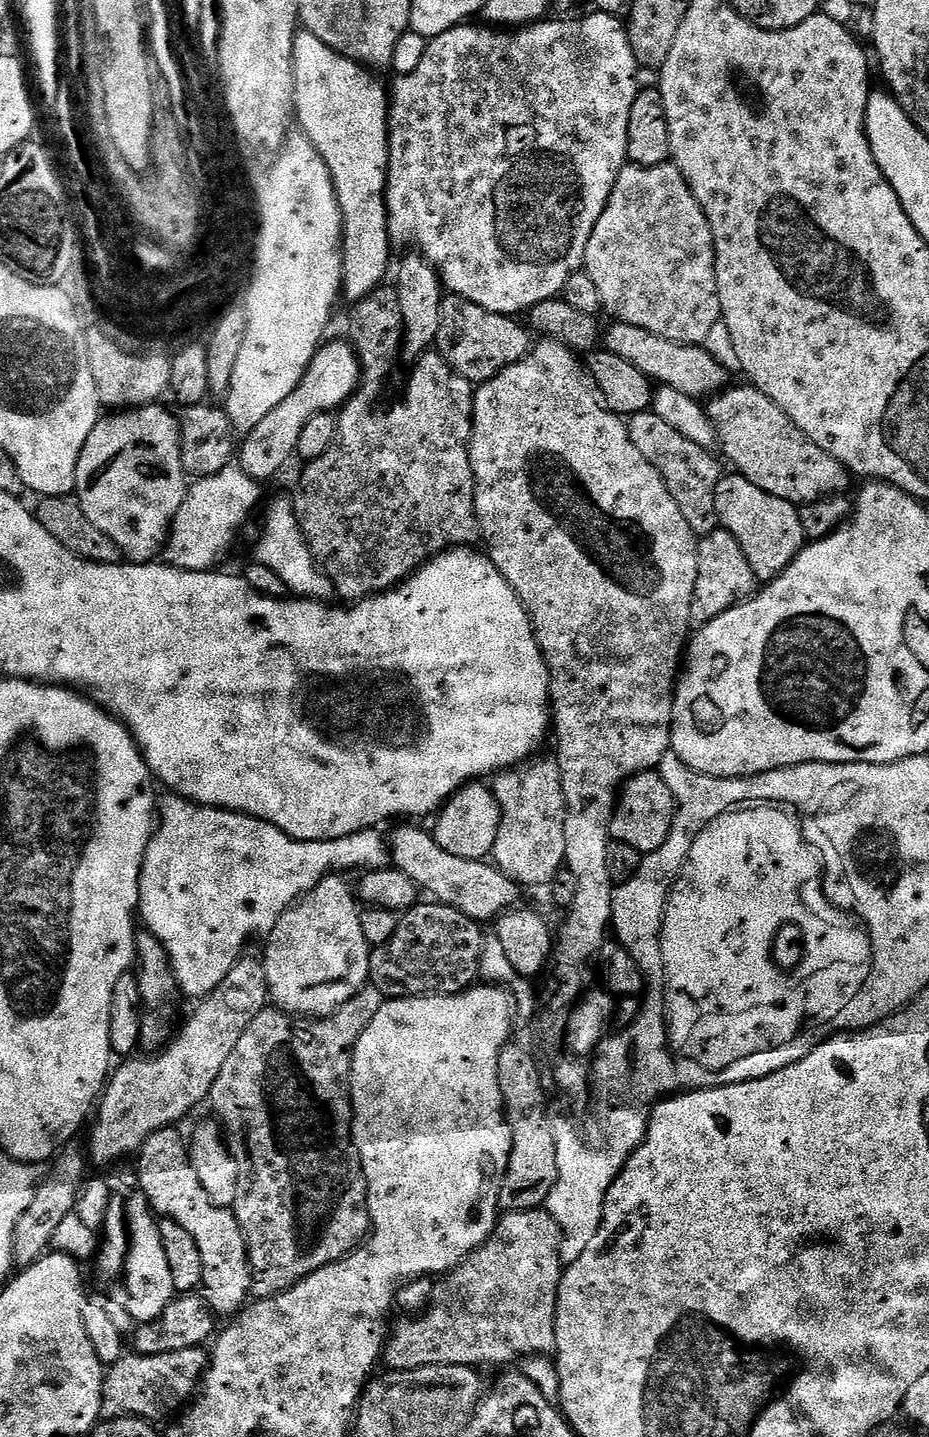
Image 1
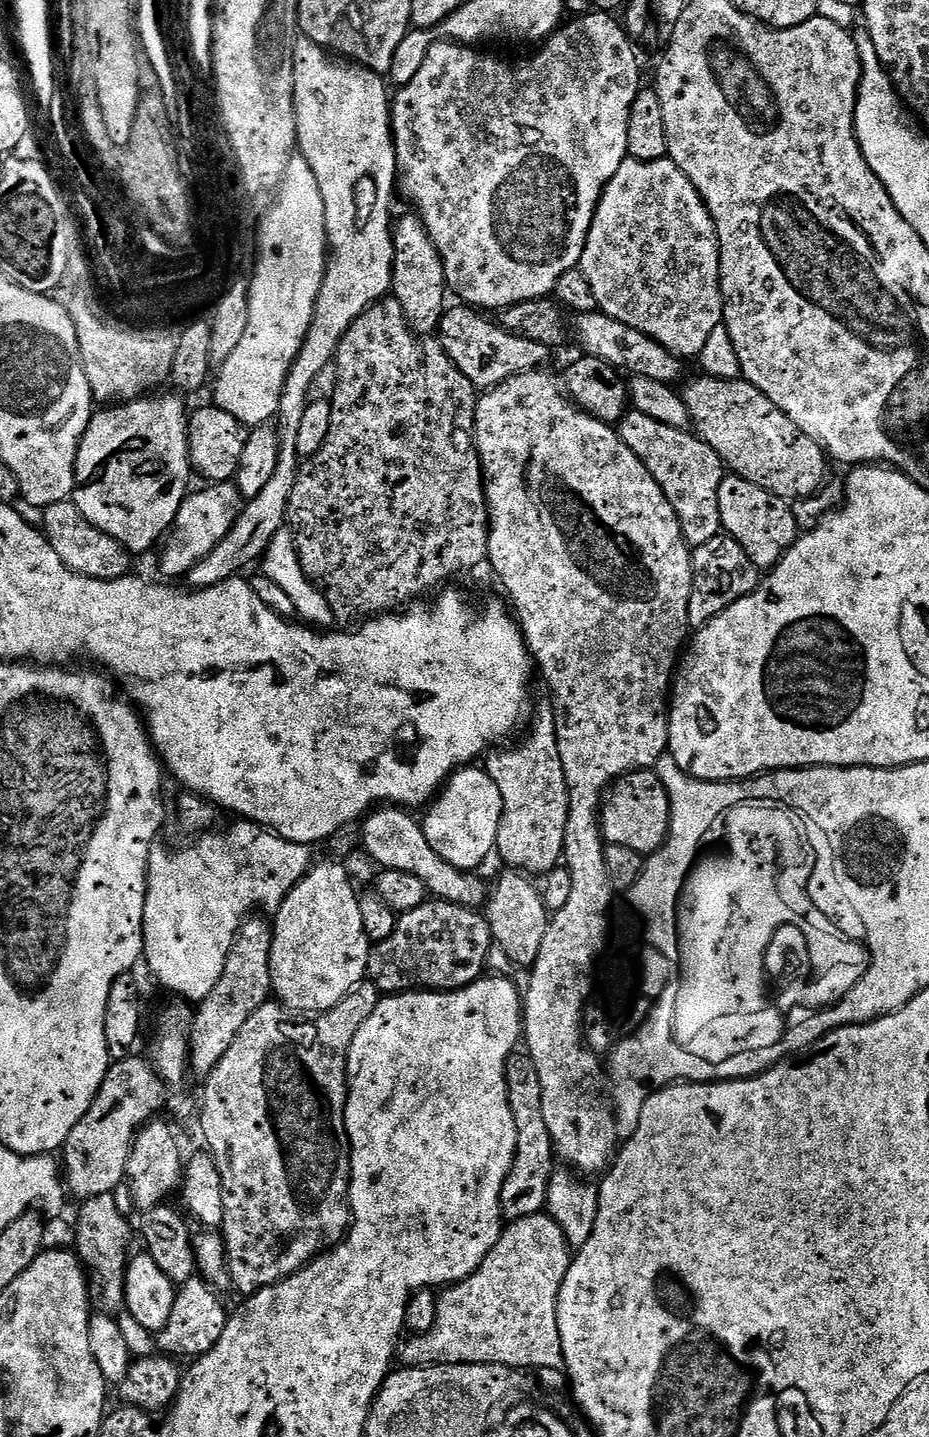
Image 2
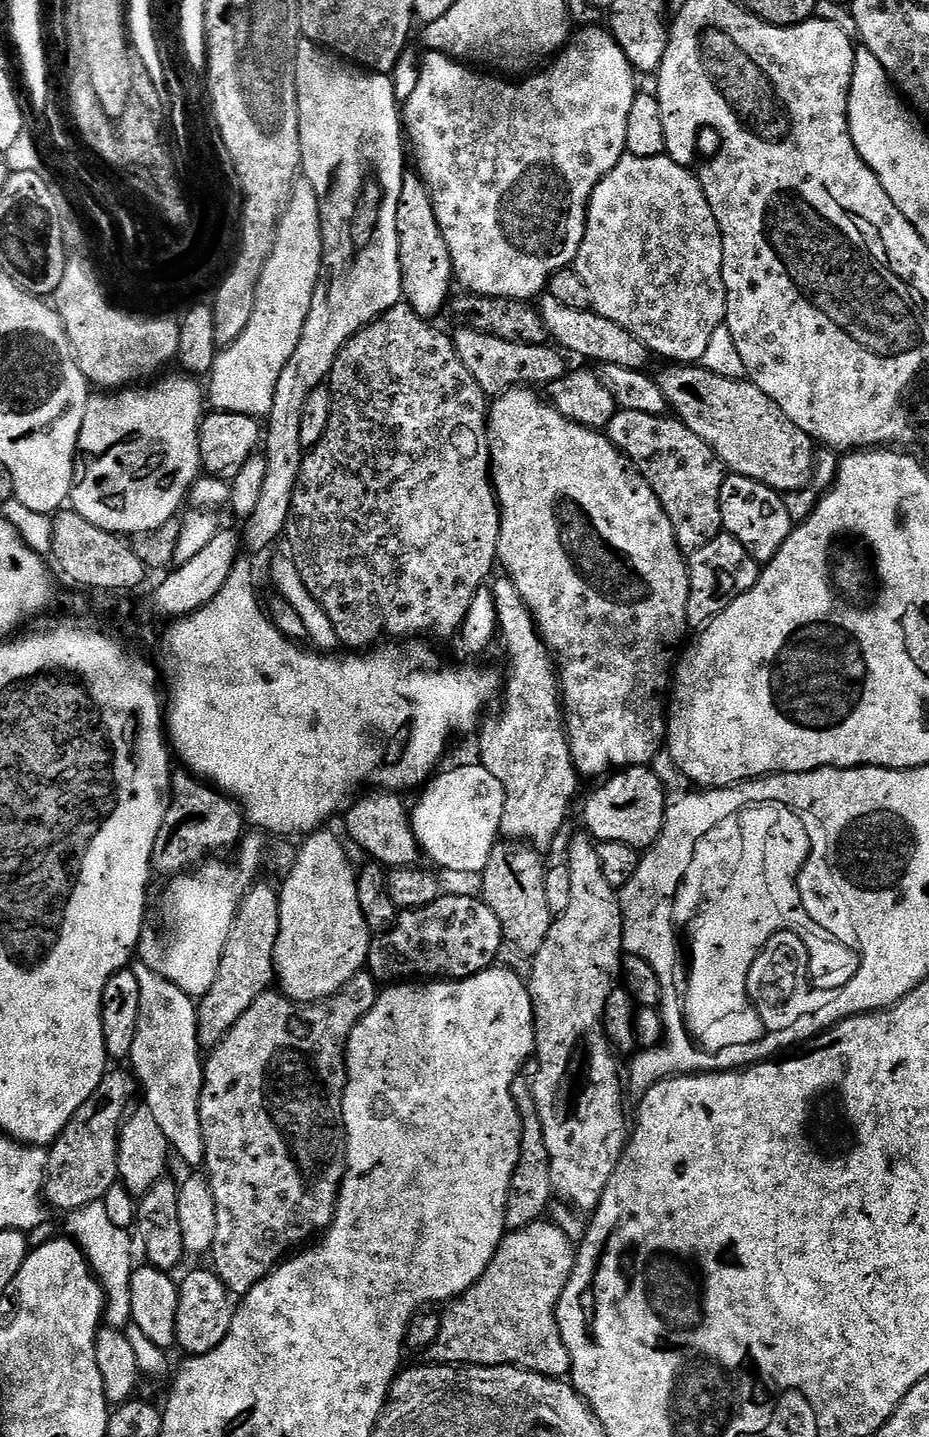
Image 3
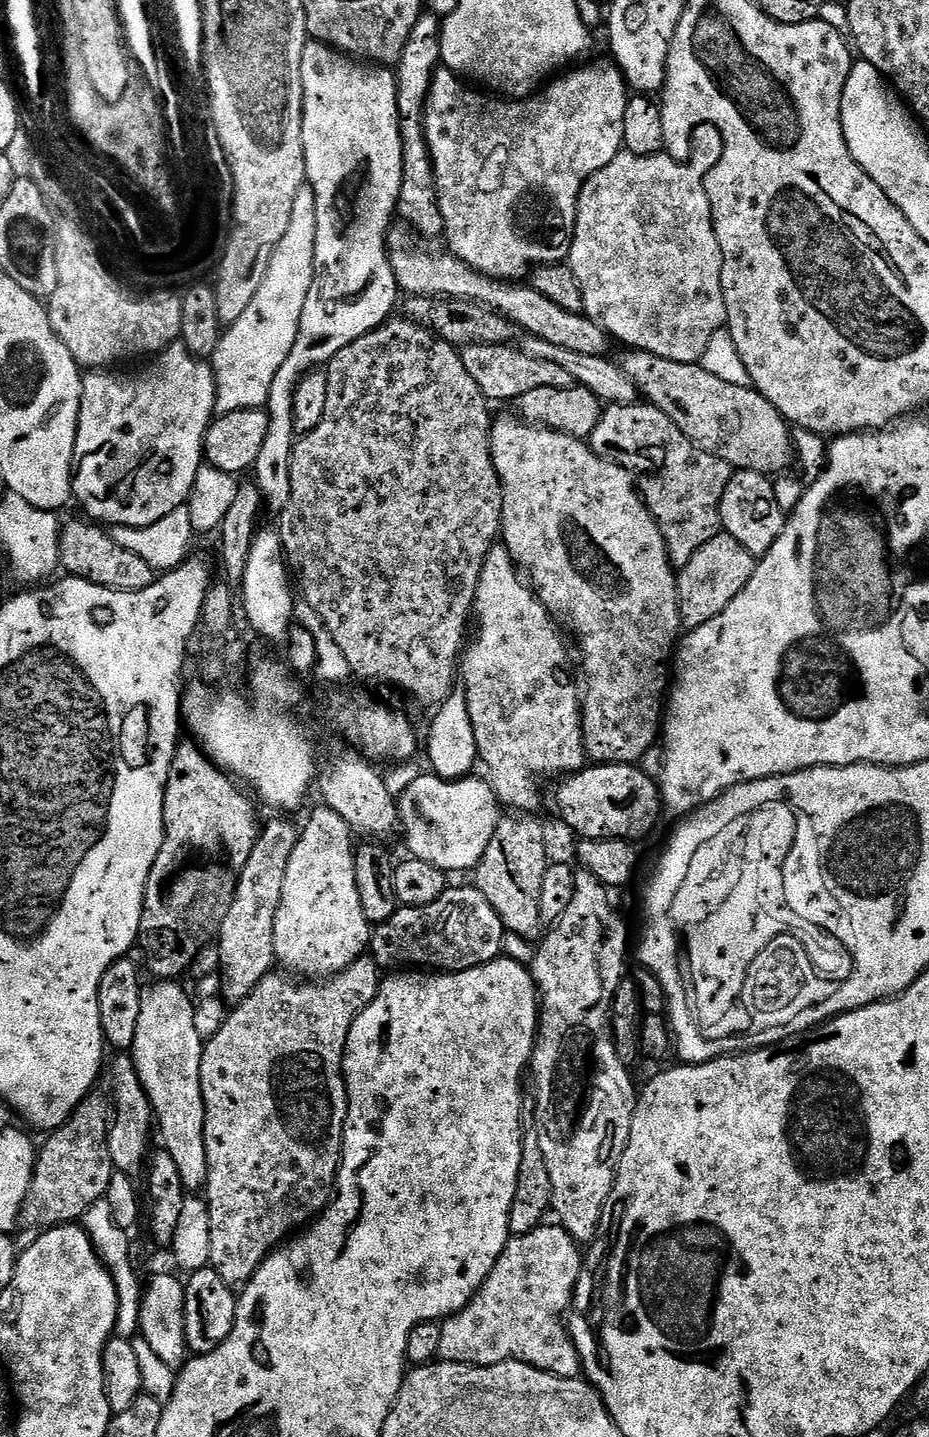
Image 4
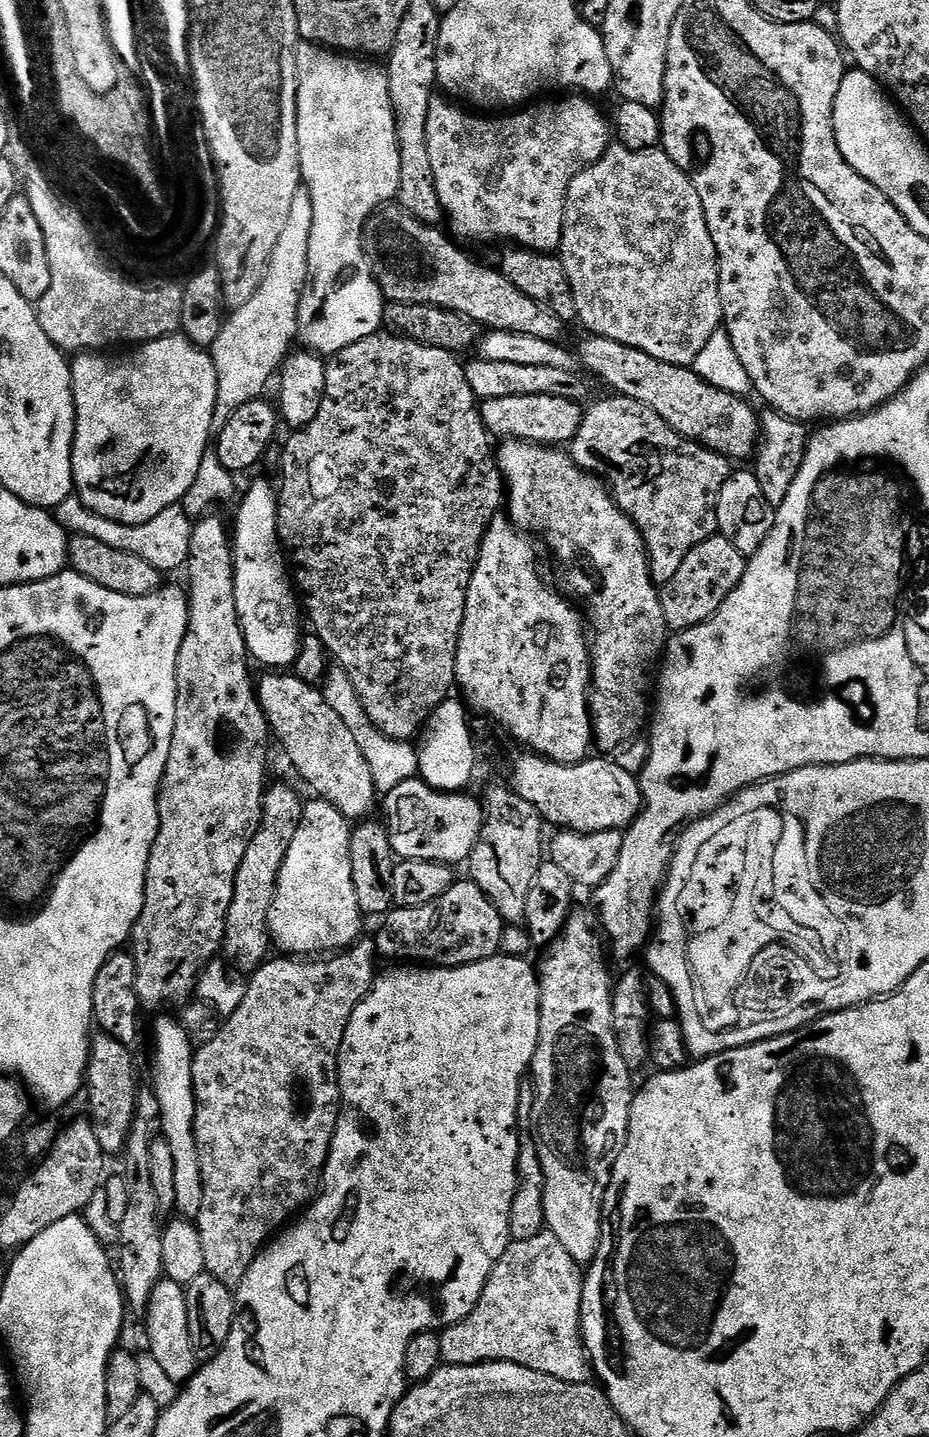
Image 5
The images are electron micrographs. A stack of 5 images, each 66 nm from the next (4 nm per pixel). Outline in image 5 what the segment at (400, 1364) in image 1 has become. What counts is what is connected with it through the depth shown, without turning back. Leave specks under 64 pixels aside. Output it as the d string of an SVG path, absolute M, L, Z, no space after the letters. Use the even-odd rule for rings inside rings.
M545 1230L534 1238L512 1240L502 1258L498 1258L478 1298L476 1309L462 1322L452 1324L440 1332L444 1364L470 1366L509 1360L511 1364L538 1370L562 1382L589 1383L593 1379L594 1369L588 1358L588 1351L584 1349L584 1336L580 1332L584 1278L581 1265L576 1264L566 1246L562 1246L562 1242L552 1232Z

